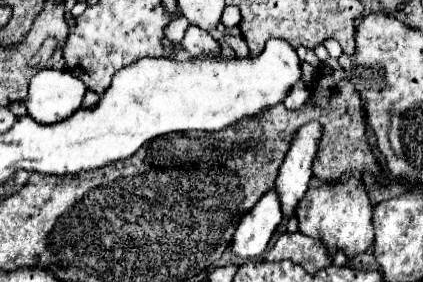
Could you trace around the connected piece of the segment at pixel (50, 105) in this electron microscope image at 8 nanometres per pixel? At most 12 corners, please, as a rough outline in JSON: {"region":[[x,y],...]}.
{"region":[[44,69],[24,99],[36,123],[68,119],[86,85],[68,71]]}

